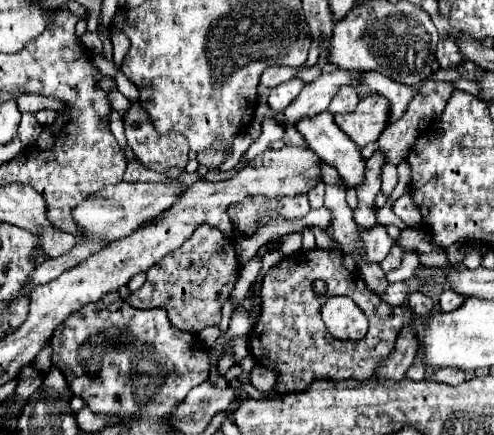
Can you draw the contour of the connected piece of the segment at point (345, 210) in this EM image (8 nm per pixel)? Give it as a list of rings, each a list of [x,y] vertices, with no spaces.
[[[326,184],[324,204],[334,212],[334,220],[326,232],[340,242],[342,250],[346,254],[360,256],[366,264],[380,264],[394,244],[386,228],[360,228],[354,220],[354,210],[346,204],[346,188],[342,184]]]

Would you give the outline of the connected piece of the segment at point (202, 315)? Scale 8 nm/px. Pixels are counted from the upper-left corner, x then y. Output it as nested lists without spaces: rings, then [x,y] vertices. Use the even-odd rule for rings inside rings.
[[[200,226],[190,240],[182,244],[182,248],[170,252],[160,262],[156,262],[146,272],[146,282],[134,294],[128,294],[126,304],[136,308],[154,308],[160,306],[168,312],[170,324],[198,334],[206,326],[214,326],[220,322],[220,310],[228,300],[234,282],[238,280],[238,260],[234,252],[234,244],[224,244],[222,232],[210,226]]]

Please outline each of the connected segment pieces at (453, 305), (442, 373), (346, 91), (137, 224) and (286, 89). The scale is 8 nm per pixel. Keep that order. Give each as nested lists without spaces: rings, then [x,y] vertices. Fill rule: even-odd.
[[[445,290],[442,292],[439,305],[445,312],[449,312],[459,308],[465,301],[465,298],[453,290]]]
[[[441,368],[436,370],[434,380],[442,384],[456,386],[456,384],[460,384],[460,382],[464,382],[464,380],[466,380],[466,374],[464,374],[464,370],[460,370],[458,368]]]
[[[342,86],[342,88],[338,90],[338,94],[332,98],[328,110],[330,110],[332,114],[336,114],[336,112],[350,112],[350,110],[356,108],[356,104],[358,104],[358,94],[356,94],[356,90],[354,90],[352,86]]]
[[[120,182],[110,188],[102,188],[94,196],[86,198],[78,208],[74,208],[74,220],[84,228],[82,238],[94,240],[94,238],[108,238],[108,240],[120,240],[124,236],[130,236],[138,228],[144,228],[158,216],[162,216],[166,210],[172,208],[172,204],[186,192],[186,184],[182,182]]]
[[[292,78],[288,82],[282,82],[268,96],[270,108],[276,112],[282,112],[282,108],[286,108],[286,104],[290,104],[290,100],[294,100],[294,96],[298,96],[298,92],[302,92],[304,86],[306,86],[306,82],[300,78]]]

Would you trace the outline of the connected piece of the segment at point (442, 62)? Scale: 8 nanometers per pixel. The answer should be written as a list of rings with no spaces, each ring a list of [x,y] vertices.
[[[450,36],[440,38],[438,50],[436,50],[436,60],[438,60],[440,68],[456,68],[458,64],[462,64],[464,56],[454,38],[450,38]]]

